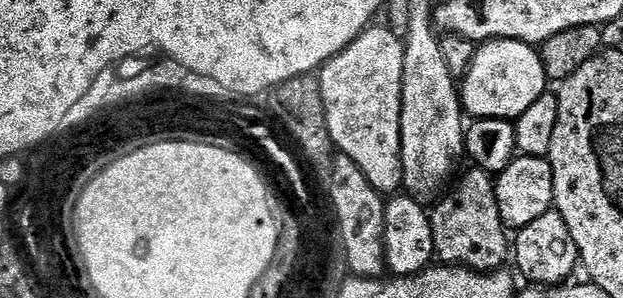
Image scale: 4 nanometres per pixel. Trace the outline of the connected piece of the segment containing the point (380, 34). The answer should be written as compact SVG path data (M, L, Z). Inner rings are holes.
M379 24L363 30L348 48L329 58L317 75L324 96L324 112L328 120L330 141L338 154L346 154L363 170L372 188L382 196L394 196L403 189L401 170L401 81L404 77L405 48L403 39Z

